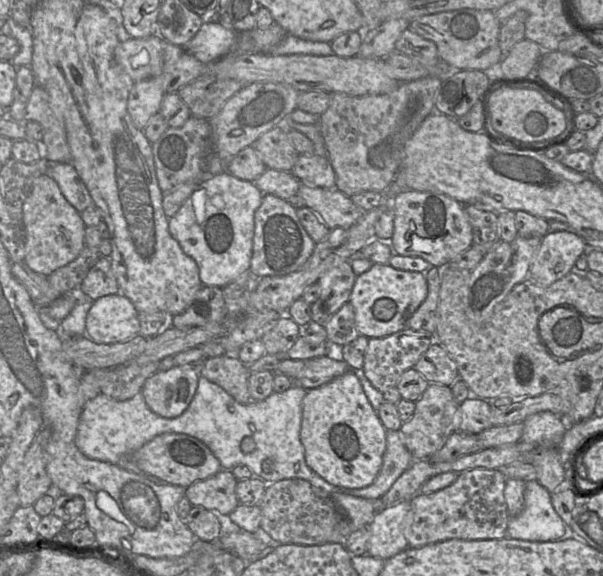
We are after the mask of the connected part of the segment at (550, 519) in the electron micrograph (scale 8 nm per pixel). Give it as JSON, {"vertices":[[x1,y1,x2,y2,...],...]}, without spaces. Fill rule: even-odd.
{"vertices":[[537,480,526,482,523,510,516,516,509,516,506,537,540,542,567,538,580,539,555,511,551,502,551,494]]}

